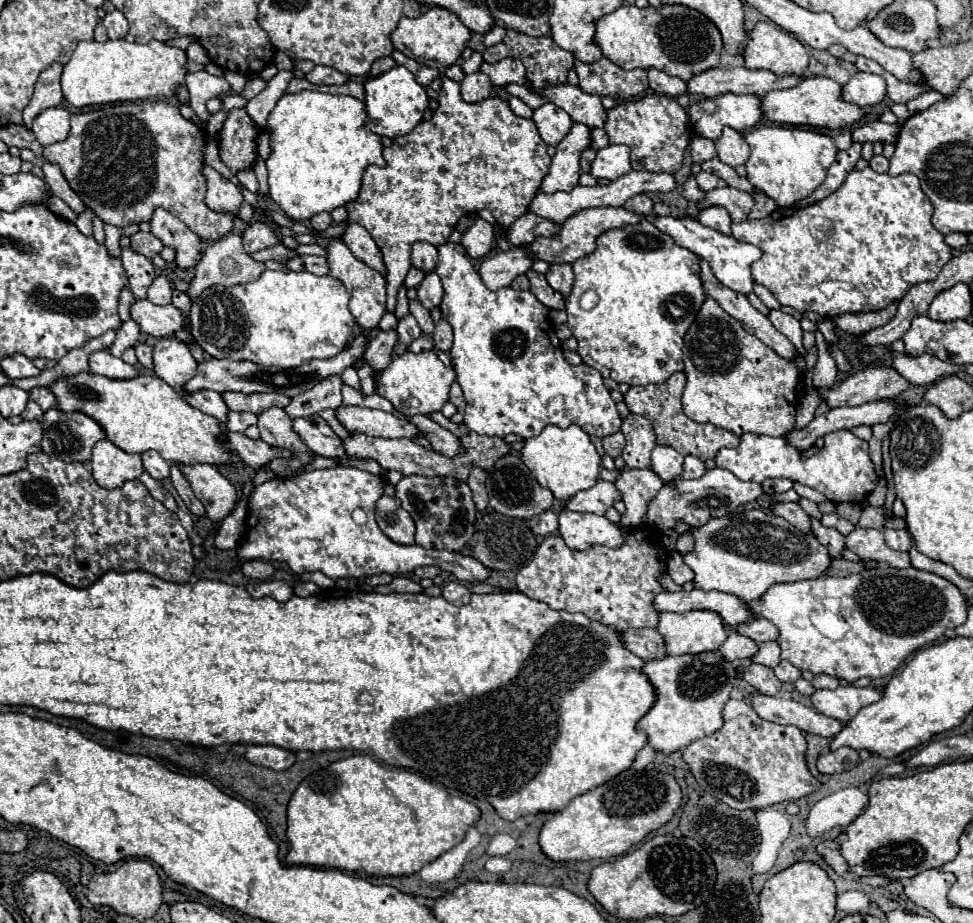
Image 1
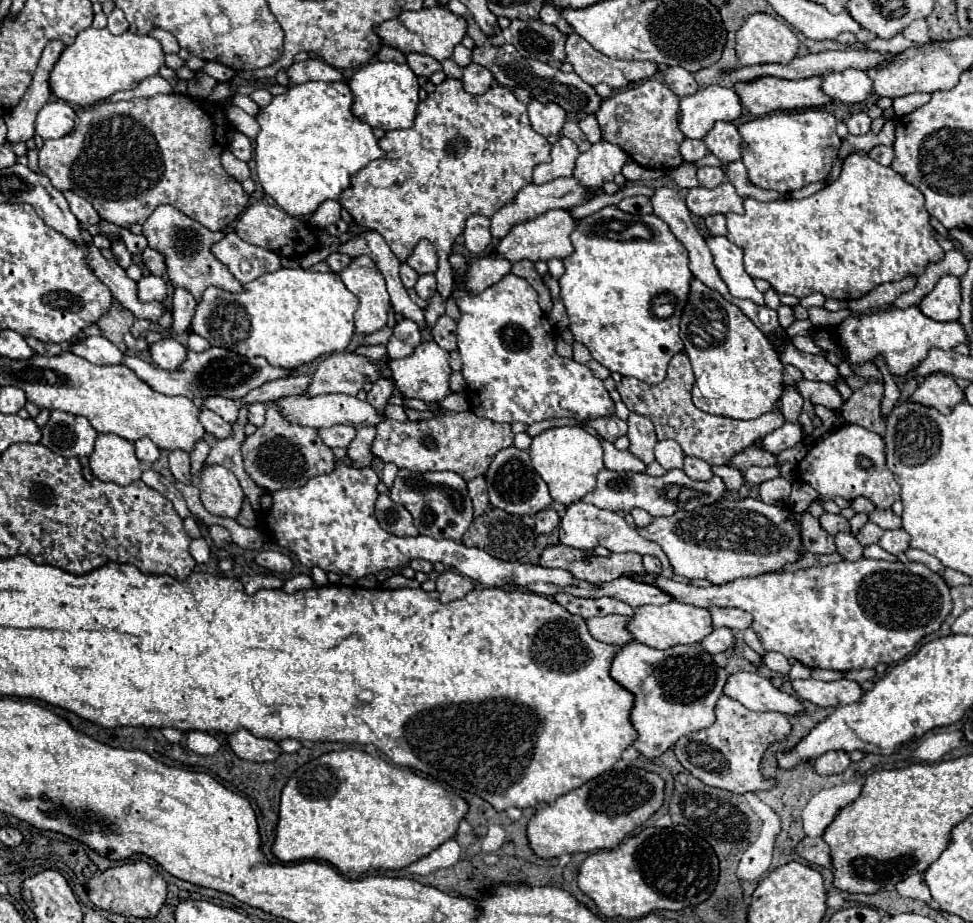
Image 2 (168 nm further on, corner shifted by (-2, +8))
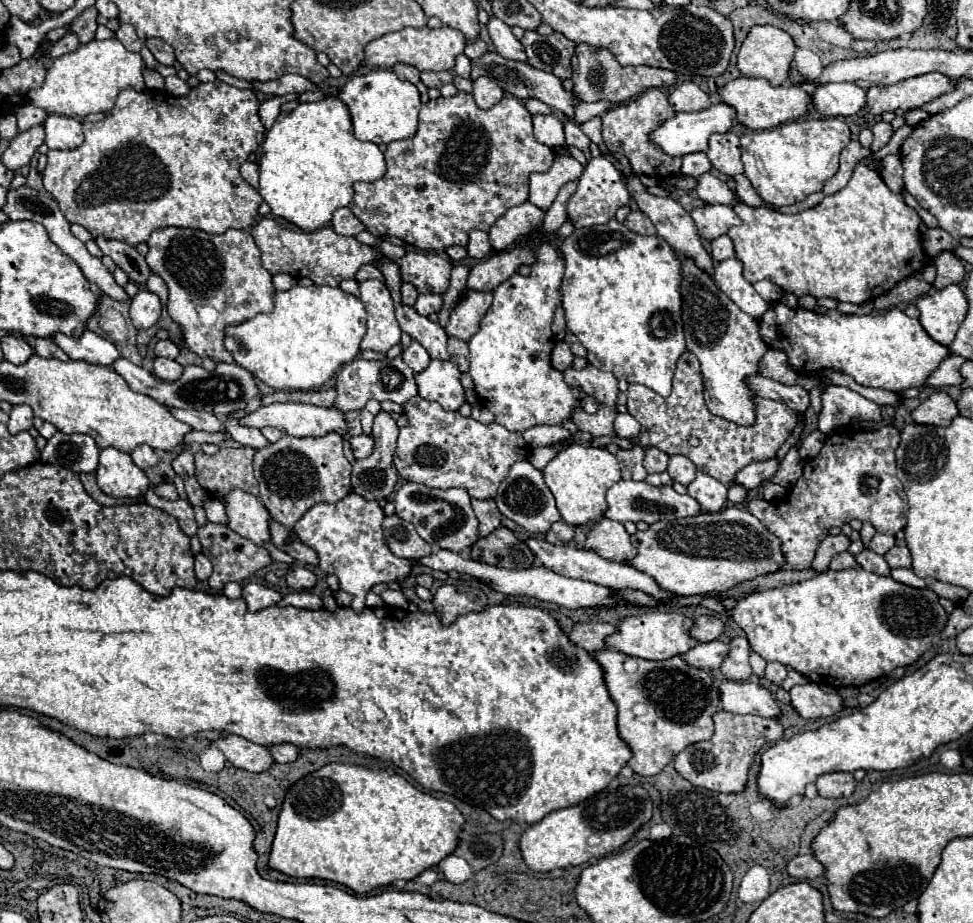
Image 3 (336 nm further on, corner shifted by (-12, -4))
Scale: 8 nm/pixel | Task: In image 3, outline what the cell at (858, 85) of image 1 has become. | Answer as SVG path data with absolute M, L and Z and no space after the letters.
M850 82L824 84L816 88L812 102L822 116L852 116L866 106L866 90Z

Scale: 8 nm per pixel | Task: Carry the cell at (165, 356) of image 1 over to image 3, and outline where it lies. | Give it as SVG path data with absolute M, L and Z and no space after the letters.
M156 358L154 360L154 374L160 378L160 380L166 380L166 382L174 382L180 378L180 374L184 372L184 366L176 360L170 360L170 358Z

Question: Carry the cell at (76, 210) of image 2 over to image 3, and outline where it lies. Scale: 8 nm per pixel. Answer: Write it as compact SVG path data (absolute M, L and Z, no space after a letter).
M104 236L96 238L96 244L106 256L110 256L116 262L116 266L120 266L130 276L132 282L146 284L146 278L150 276L150 268L144 256L140 256L134 246L128 246L126 242L120 240L108 240Z

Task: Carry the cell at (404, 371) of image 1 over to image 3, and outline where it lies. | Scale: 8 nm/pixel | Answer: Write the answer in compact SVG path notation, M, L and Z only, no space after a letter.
M432 360L426 370L416 374L418 394L424 400L438 402L444 410L458 410L464 404L464 388L460 384L460 370L450 360Z

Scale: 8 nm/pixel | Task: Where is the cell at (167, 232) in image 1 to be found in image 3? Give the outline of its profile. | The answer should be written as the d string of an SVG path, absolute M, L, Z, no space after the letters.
M164 226L150 234L148 246L150 252L146 254L146 262L152 268L152 272L160 274L168 284L170 296L166 308L170 318L176 324L180 324L188 348L202 358L210 356L216 362L232 362L232 356L224 350L224 326L240 324L256 316L258 312L268 314L274 310L272 296L276 290L272 286L272 274L268 274L268 270L262 268L260 252L254 244L254 238L244 230L228 230L226 234L216 236L216 234L206 234L202 230Z

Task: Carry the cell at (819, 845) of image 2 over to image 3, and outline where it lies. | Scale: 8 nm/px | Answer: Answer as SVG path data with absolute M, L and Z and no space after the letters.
M804 854L788 862L788 874L802 880L814 880L824 876L824 866L814 858L814 854Z

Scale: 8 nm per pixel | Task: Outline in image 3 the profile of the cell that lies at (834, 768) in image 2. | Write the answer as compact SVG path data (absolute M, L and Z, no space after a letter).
M830 772L830 774L818 776L816 788L820 796L840 798L840 796L850 796L854 792L856 780L850 772Z

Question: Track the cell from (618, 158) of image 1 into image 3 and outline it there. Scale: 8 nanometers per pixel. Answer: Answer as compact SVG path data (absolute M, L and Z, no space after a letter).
M598 156L598 158L592 158L584 168L582 178L578 180L578 190L568 200L568 216L576 228L604 224L610 218L614 218L614 214L620 206L624 206L628 202L630 202L630 194L622 180L622 172L608 158Z

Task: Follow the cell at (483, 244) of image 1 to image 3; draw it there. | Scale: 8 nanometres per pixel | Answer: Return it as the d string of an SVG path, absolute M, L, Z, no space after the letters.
M472 230L470 232L470 242L468 242L468 254L472 258L486 258L490 252L492 252L492 246L490 246L490 240L488 240L488 232L482 232L482 230Z

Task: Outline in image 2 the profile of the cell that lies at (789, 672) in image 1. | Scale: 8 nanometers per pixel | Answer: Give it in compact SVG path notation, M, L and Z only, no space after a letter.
M766 652L766 654L762 656L762 660L764 660L764 664L766 664L772 672L776 672L776 674L788 674L788 672L790 672L790 662L788 662L788 658L782 656L780 652Z

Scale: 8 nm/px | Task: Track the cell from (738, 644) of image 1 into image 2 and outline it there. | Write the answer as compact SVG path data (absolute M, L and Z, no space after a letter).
M714 628L702 642L700 642L702 650L706 650L708 654L718 654L718 652L726 652L728 648L734 646L734 632L730 628Z

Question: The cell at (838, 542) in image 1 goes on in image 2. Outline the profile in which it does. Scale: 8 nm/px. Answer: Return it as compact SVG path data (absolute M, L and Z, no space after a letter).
M838 534L836 536L836 548L838 548L838 554L844 556L846 560L862 560L862 544L854 538L854 534Z

